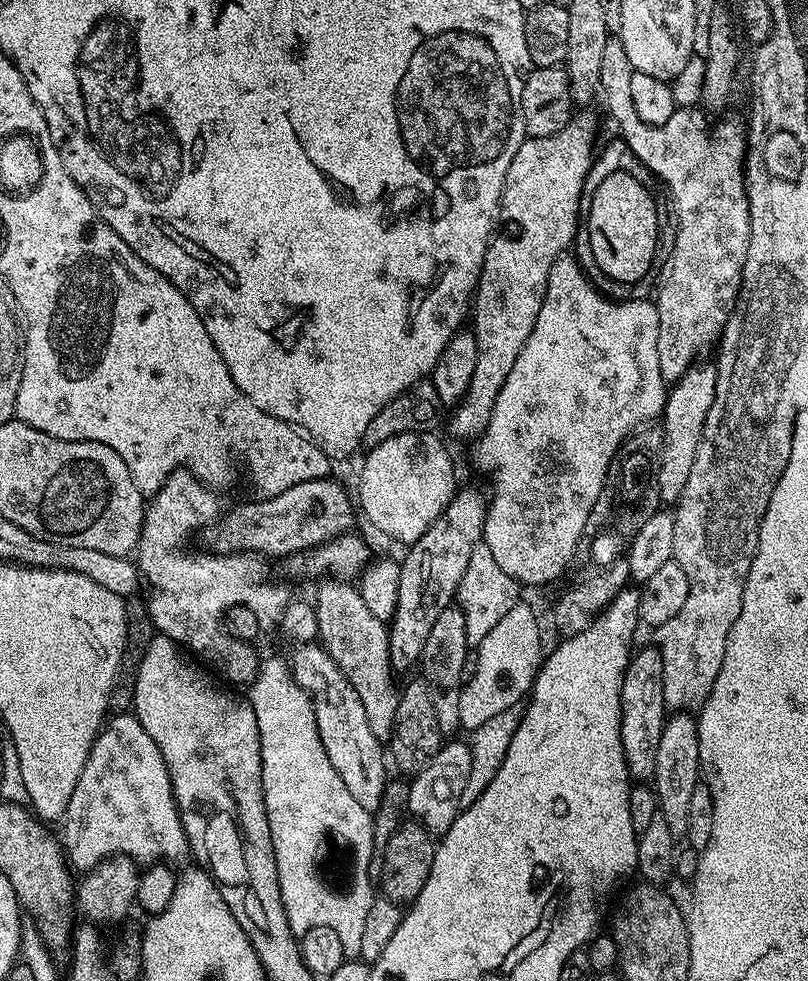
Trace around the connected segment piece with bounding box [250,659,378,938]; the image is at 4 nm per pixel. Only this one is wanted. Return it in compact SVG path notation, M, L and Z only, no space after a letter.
M265 659L259 665L250 690L250 703L258 718L262 750L264 805L270 822L270 838L274 842L274 858L278 862L278 882L286 918L297 934L314 926L330 926L342 937L357 938L362 934L368 910L368 904L360 892L374 888L372 851L375 848L377 851L378 833L373 813L365 810L354 794L346 790L346 782L342 782L338 770L334 770L330 758L326 758L322 738L318 738L312 700L308 692L296 684L291 667L285 661L283 664L280 660Z

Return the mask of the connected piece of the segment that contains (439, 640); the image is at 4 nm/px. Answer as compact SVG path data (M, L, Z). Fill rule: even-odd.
M457 605L447 607L438 614L433 629L422 648L418 666L422 668L420 673L424 685L429 691L430 703L433 704L434 716L438 721L441 737L454 738L461 731L461 714L459 703L461 702L461 690L466 676L466 658L470 656L470 645L465 632L465 615Z

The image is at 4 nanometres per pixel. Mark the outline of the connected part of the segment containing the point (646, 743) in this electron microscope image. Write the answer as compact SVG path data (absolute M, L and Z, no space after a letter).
M637 647L629 655L622 678L622 754L626 758L629 777L636 782L648 782L654 777L654 765L658 763L658 738L662 738L666 719L662 654L659 647L651 647Z

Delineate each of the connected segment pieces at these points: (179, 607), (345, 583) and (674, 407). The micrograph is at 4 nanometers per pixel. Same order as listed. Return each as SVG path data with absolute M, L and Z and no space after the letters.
M187 470L169 474L167 482L147 501L136 565L151 588L146 607L153 627L181 647L190 648L198 658L208 656L218 664L230 664L230 640L218 638L218 632L214 632L214 618L227 615L230 598L246 600L246 607L258 614L261 629L268 630L279 625L290 595L286 585L265 578L260 570L261 559L253 553L222 555L185 550L186 538L196 527L207 526L221 515L220 500L212 492Z
M324 578L317 584L320 585L316 588L314 607L320 631L319 643L328 651L330 658L334 658L342 674L346 674L358 698L362 698L370 730L374 730L374 734L382 742L391 741L400 694L398 684L392 681L394 669L390 662L390 644L385 621L370 614L355 583L344 578Z
M697 362L688 368L680 380L671 385L667 393L662 413L664 437L660 447L658 463L655 465L655 483L660 484L660 496L669 502L680 499L686 481L690 478L690 469L694 467L694 454L698 454L698 442L702 438L702 426L706 414L710 414L710 405L714 402L716 389L715 363Z

